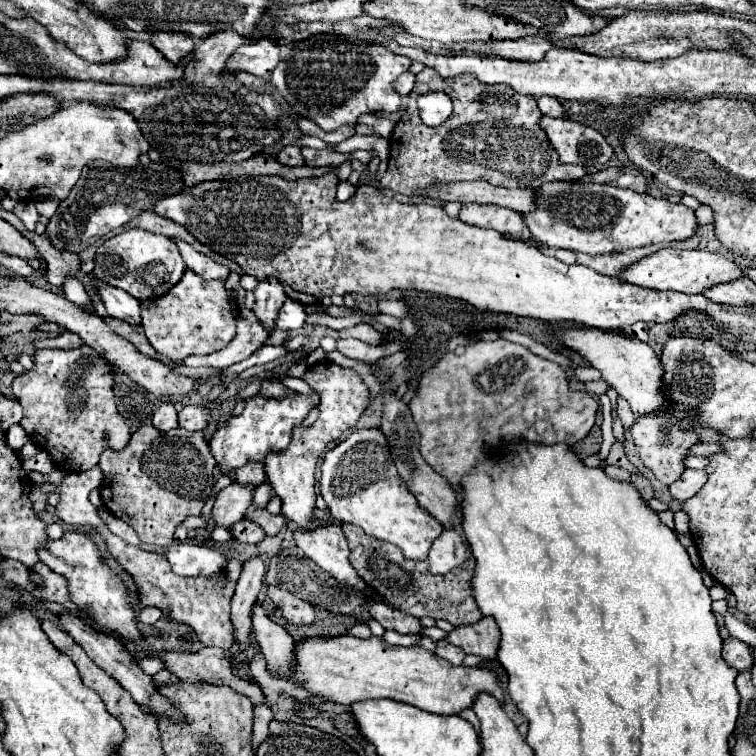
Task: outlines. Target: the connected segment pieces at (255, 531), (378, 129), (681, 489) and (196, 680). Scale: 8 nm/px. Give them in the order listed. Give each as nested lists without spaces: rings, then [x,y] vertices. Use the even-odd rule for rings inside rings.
[[[250,519],[236,523],[236,525],[232,527],[232,535],[234,535],[240,543],[254,543],[254,545],[260,543],[260,541],[266,537],[264,529],[262,529],[258,523],[250,521]]]
[[[362,115],[362,117],[358,119],[358,123],[364,123],[364,125],[372,127],[372,129],[374,129],[374,133],[376,133],[376,135],[380,135],[380,137],[390,137],[390,135],[392,135],[392,129],[394,129],[394,123],[392,123],[390,119],[386,119],[386,117]]]
[[[686,469],[678,481],[674,481],[668,489],[670,489],[670,495],[678,501],[686,501],[690,497],[694,497],[700,487],[704,485],[706,481],[706,473],[704,471],[694,471],[694,469]]]
[[[204,647],[202,651],[198,653],[180,653],[180,651],[158,651],[158,657],[162,657],[166,661],[166,669],[170,669],[172,673],[176,673],[182,681],[186,683],[192,683],[192,685],[226,685],[230,689],[234,689],[236,693],[240,695],[246,695],[254,705],[258,703],[264,703],[266,697],[262,693],[262,689],[258,687],[258,683],[254,681],[244,681],[240,677],[236,677],[230,669],[230,655],[232,651],[226,651],[226,649],[220,649],[220,647]]]

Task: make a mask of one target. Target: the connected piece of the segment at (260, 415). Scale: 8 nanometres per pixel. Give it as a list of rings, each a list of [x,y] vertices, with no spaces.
[[[258,395],[250,401],[254,403],[250,403],[242,415],[232,415],[224,425],[214,431],[210,439],[210,451],[222,475],[234,477],[236,469],[244,467],[246,463],[264,463],[268,453],[280,453],[288,449],[292,441],[292,431],[304,421],[312,405],[318,403],[318,397],[314,399],[308,395],[292,395],[282,399],[266,399]]]

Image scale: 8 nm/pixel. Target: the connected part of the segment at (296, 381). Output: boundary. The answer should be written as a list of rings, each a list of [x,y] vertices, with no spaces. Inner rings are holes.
[[[275,375],[275,378],[280,379],[286,387],[296,391],[297,393],[305,393],[308,395],[314,393],[314,390],[300,378],[284,376],[282,380],[282,375]]]

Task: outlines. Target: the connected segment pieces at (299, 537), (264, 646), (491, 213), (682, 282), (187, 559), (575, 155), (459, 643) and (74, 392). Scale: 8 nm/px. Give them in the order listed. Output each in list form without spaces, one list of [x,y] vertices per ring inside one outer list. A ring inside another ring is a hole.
[[[324,525],[312,529],[312,533],[294,533],[296,545],[326,573],[332,573],[338,583],[362,591],[368,595],[370,587],[360,581],[358,571],[350,563],[350,547],[340,525]]]
[[[254,607],[252,615],[252,631],[254,641],[260,645],[270,675],[276,679],[292,679],[296,675],[296,641],[288,631],[280,625],[276,625],[262,607]]]
[[[464,203],[462,211],[458,215],[468,225],[494,229],[502,235],[520,235],[526,231],[524,217],[514,211],[500,205],[478,205],[478,203]]]
[[[662,249],[658,253],[652,253],[650,257],[630,265],[624,273],[622,279],[628,283],[636,283],[640,287],[648,289],[660,289],[660,291],[680,291],[680,293],[702,293],[710,289],[712,285],[728,283],[728,281],[738,281],[744,277],[744,271],[740,265],[734,261],[726,259],[720,253],[710,253],[710,251],[682,251],[682,249]]]
[[[176,543],[172,549],[166,549],[164,557],[172,565],[172,571],[176,575],[218,575],[226,569],[228,557],[214,549],[214,547],[204,547],[200,543]]]
[[[546,115],[538,121],[538,125],[546,133],[562,163],[596,167],[608,163],[614,155],[614,149],[606,137],[592,127],[568,119],[552,119]]]
[[[482,617],[472,625],[454,627],[446,635],[448,643],[464,649],[472,655],[482,655],[486,659],[494,659],[500,643],[500,631],[494,617]]]
[[[84,345],[74,351],[40,349],[34,357],[34,369],[12,381],[12,393],[24,407],[20,425],[28,435],[40,443],[58,469],[80,473],[92,469],[106,447],[122,449],[128,443],[130,427],[120,417],[112,385],[106,361]]]

